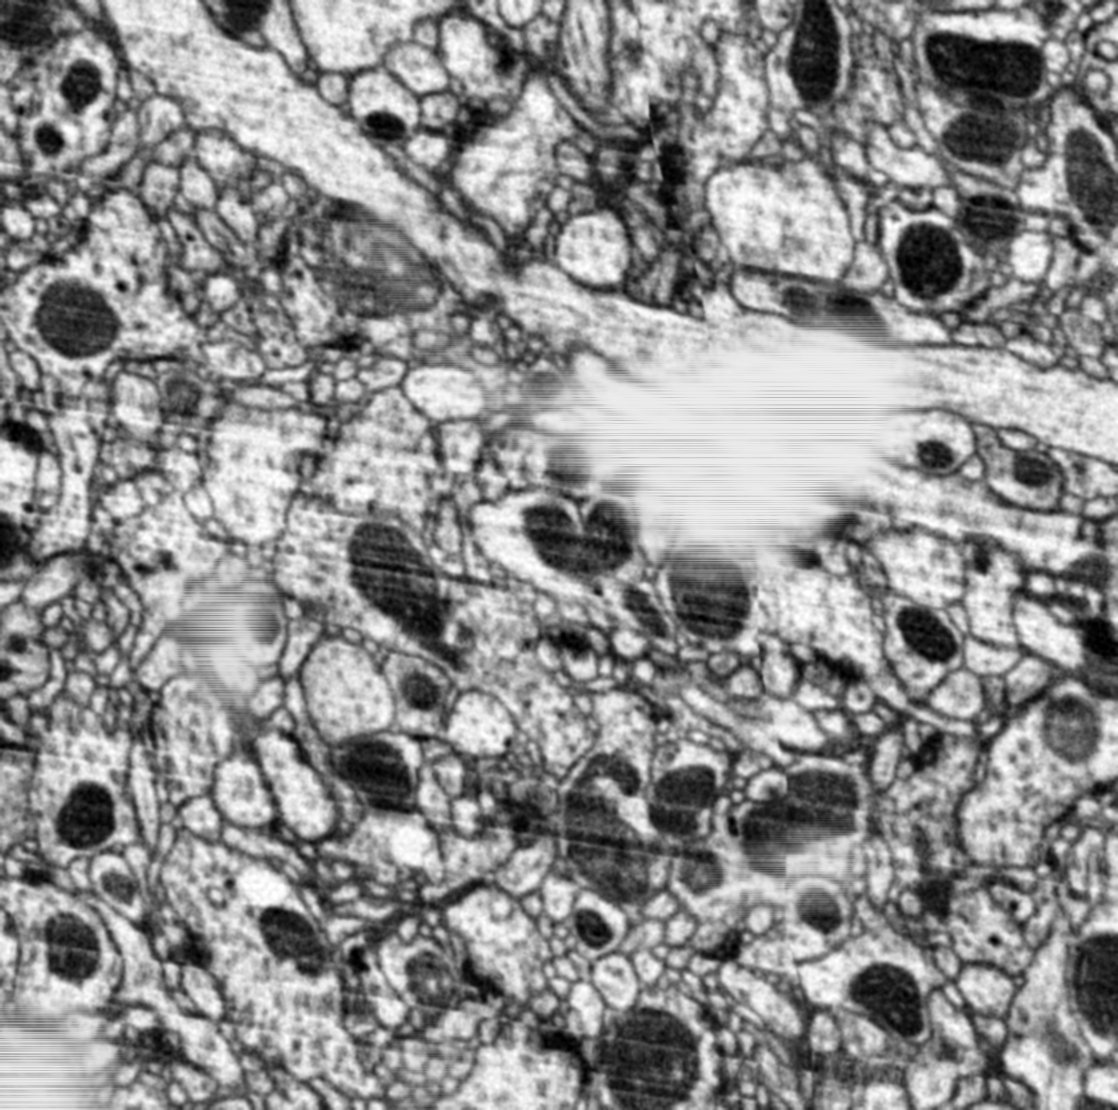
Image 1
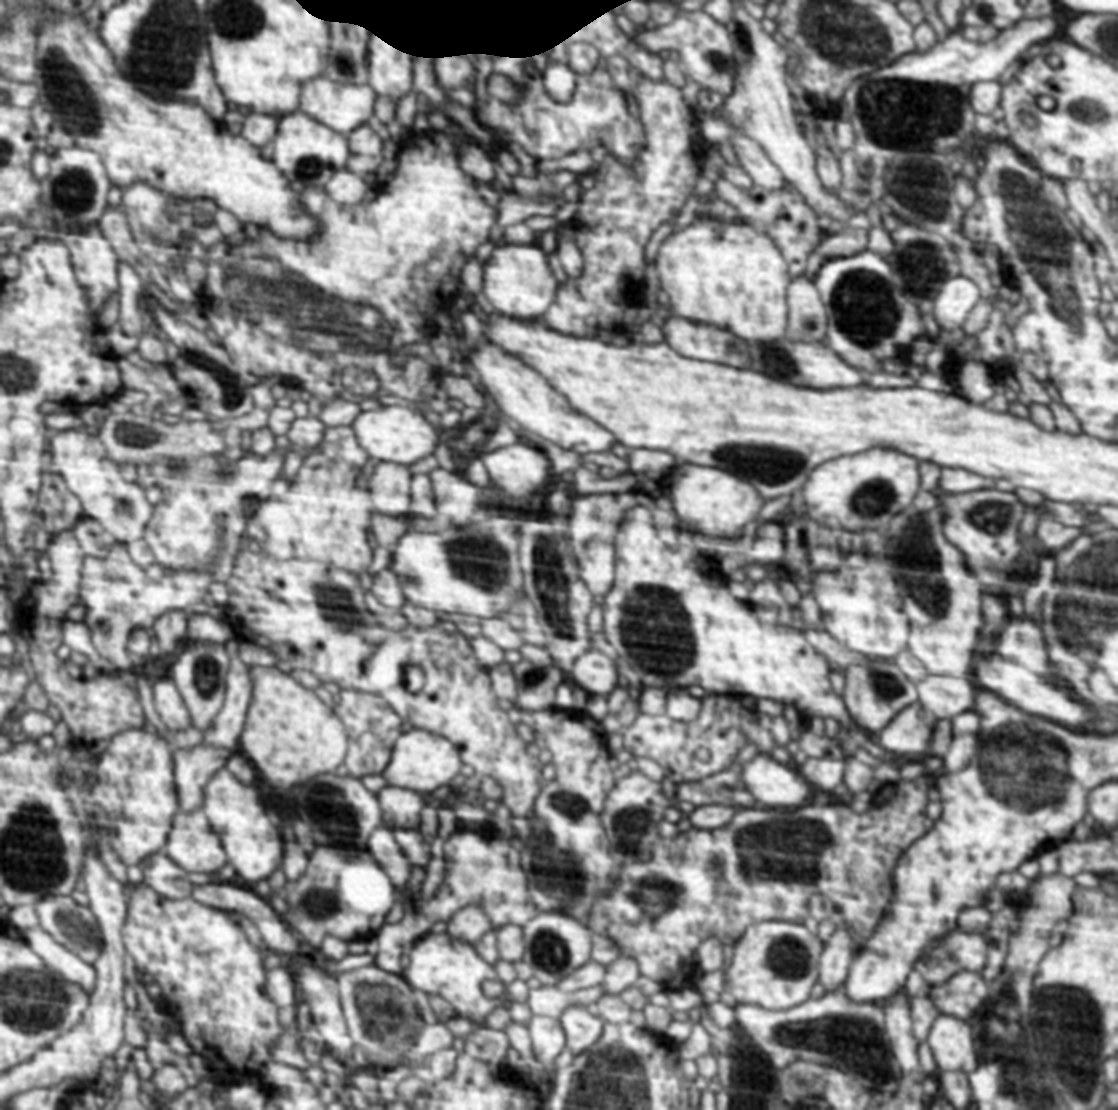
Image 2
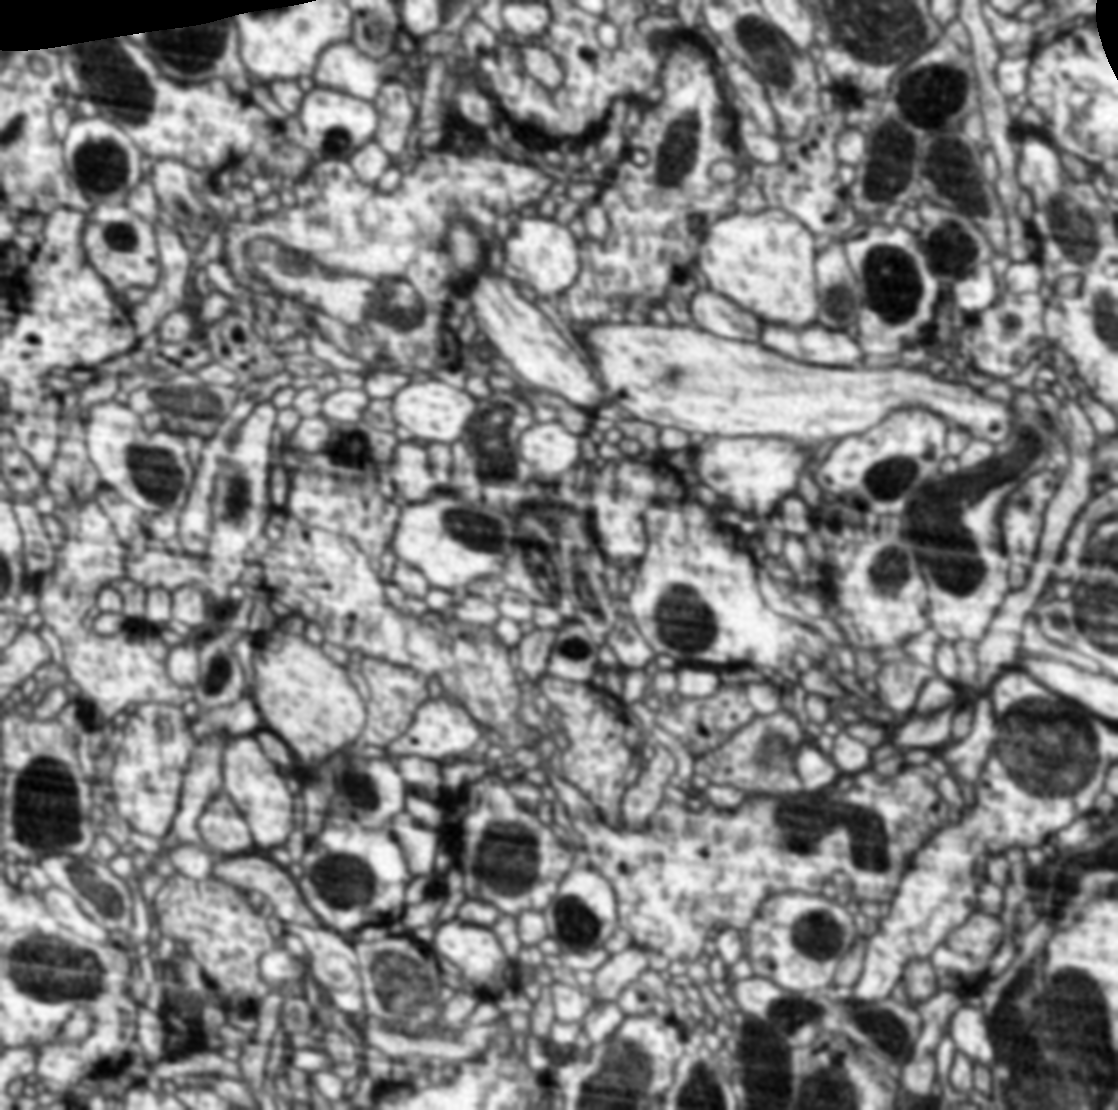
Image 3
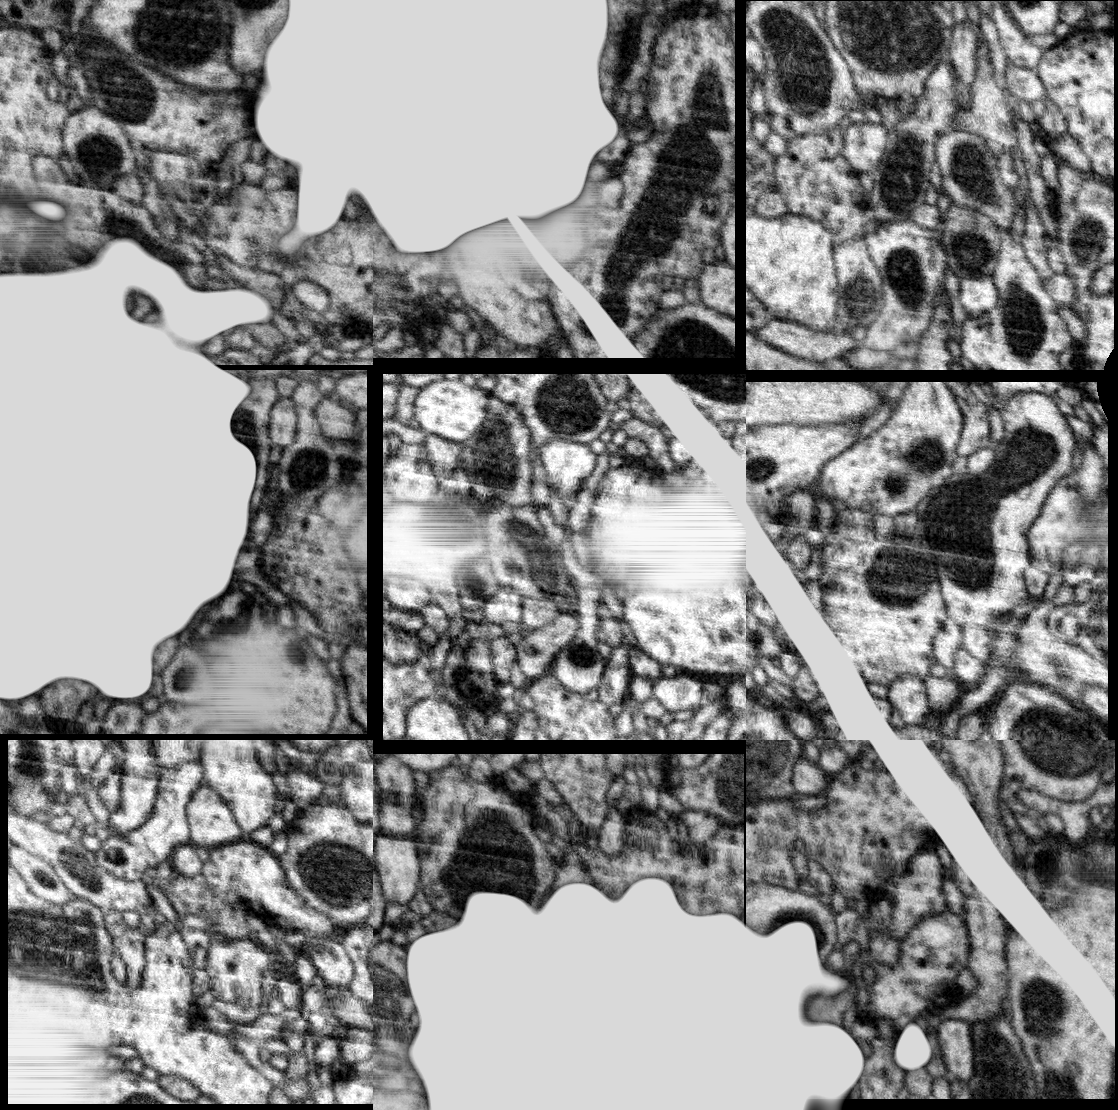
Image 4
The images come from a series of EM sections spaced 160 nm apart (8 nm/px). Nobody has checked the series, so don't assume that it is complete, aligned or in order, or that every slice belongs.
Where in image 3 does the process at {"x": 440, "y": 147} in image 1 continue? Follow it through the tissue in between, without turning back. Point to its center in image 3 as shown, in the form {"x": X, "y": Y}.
{"x": 371, "y": 163}

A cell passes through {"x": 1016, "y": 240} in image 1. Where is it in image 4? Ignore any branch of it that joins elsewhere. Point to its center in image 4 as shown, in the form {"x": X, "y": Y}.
{"x": 978, "y": 296}

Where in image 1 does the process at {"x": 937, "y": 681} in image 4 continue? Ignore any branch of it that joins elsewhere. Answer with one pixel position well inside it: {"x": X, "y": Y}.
{"x": 962, "y": 695}

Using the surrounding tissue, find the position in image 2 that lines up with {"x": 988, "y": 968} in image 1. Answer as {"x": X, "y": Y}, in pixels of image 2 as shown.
{"x": 952, "y": 1010}

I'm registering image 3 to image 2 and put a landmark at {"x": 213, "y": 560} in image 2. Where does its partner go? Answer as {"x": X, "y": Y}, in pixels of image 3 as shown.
{"x": 239, "y": 530}

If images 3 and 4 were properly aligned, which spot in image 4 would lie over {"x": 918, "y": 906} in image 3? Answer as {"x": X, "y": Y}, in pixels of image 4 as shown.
{"x": 894, "y": 906}

